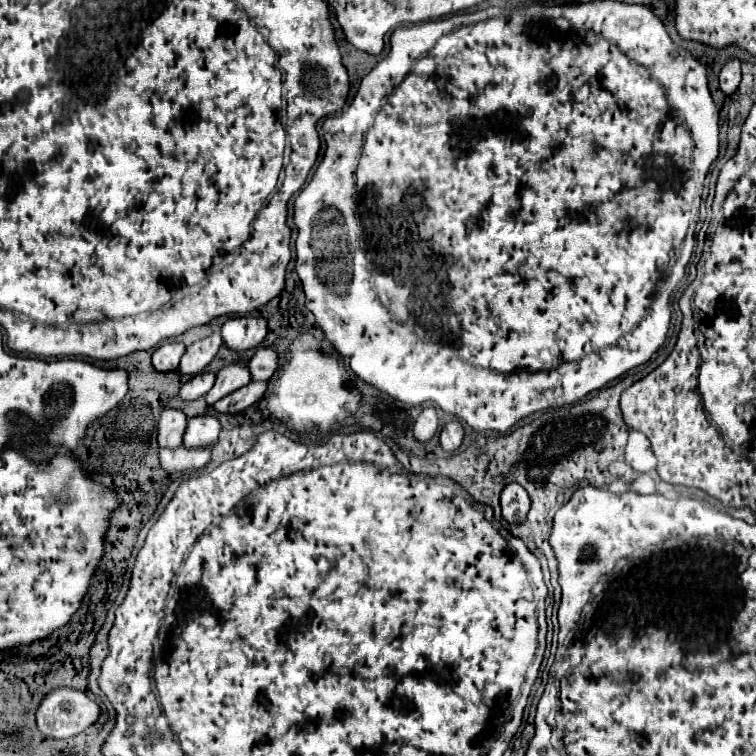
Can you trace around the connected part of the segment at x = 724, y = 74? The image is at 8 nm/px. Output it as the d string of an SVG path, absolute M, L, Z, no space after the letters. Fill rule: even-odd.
M730 59L724 63L722 71L720 71L720 89L730 95L736 91L736 87L740 85L740 61L738 59Z

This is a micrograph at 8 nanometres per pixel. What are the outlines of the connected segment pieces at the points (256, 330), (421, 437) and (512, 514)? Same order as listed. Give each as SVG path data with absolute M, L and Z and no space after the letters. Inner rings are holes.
M232 317L222 325L222 339L230 349L246 351L256 347L266 337L266 317Z
M424 407L418 413L418 419L414 423L414 437L418 441L428 441L438 431L438 417L434 407Z
M508 483L500 493L500 505L502 517L508 523L522 523L530 509L530 499L528 493L518 483Z

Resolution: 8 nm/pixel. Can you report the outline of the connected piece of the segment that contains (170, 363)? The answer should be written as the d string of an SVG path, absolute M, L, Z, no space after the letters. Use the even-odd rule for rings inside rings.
M166 343L154 351L152 365L156 367L156 371L174 371L178 367L184 351L186 351L184 343Z

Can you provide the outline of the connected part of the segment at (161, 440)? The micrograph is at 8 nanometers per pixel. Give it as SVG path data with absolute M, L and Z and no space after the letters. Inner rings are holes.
M164 409L158 421L158 445L160 447L178 447L186 431L188 417L178 409Z

